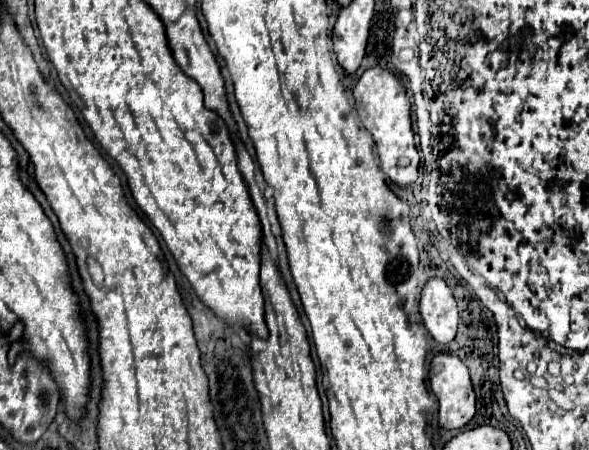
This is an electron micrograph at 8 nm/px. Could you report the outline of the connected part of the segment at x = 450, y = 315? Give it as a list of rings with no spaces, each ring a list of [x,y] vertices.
[[[434,277],[424,285],[420,297],[420,317],[436,343],[446,345],[454,339],[460,317],[456,299],[444,279]]]

